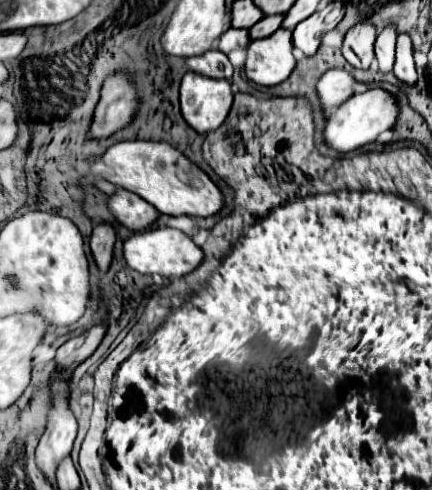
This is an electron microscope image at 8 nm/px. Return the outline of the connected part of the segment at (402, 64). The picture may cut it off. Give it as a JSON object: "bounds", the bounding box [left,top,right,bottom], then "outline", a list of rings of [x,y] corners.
{"bounds":[394,33,416,83],"outline":[[[400,33],[398,45],[396,45],[396,63],[394,63],[394,75],[404,83],[416,83],[416,69],[412,59],[412,41],[410,35]]]}

